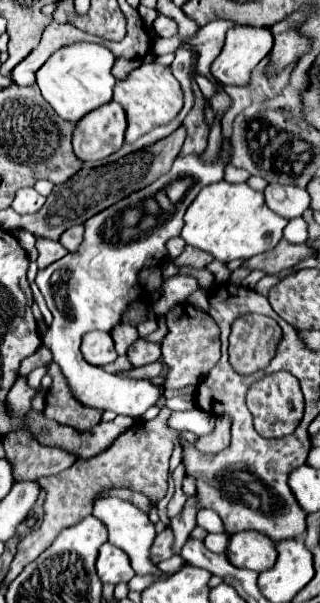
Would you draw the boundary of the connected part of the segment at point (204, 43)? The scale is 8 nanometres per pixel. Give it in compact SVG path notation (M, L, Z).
M213 21L205 27L201 27L193 37L185 39L183 43L193 47L195 53L197 53L197 65L195 65L195 71L203 77L207 77L217 93L221 91L221 85L215 83L213 75L211 75L211 63L217 59L221 47L223 47L223 41L225 41L225 33L227 33L227 27L233 27L235 23L229 23L229 21Z

